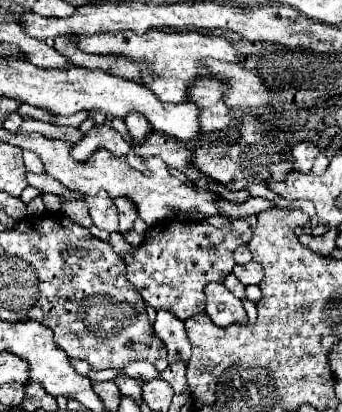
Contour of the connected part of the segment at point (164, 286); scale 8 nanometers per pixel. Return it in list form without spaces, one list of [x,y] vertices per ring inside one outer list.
[[[234,218],[222,228],[202,222],[162,222],[152,224],[144,242],[120,258],[126,264],[124,276],[136,286],[144,302],[154,310],[168,310],[178,320],[186,322],[204,310],[204,288],[208,282],[224,282],[234,268],[234,250],[248,244],[254,226],[250,218]]]

